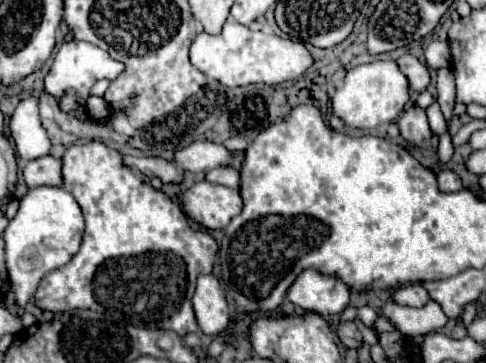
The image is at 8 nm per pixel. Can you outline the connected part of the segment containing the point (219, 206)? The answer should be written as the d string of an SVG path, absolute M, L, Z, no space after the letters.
M209 181L195 183L177 199L183 201L183 209L191 215L191 219L203 223L209 229L225 229L227 223L239 215L243 207L237 189L211 185Z

